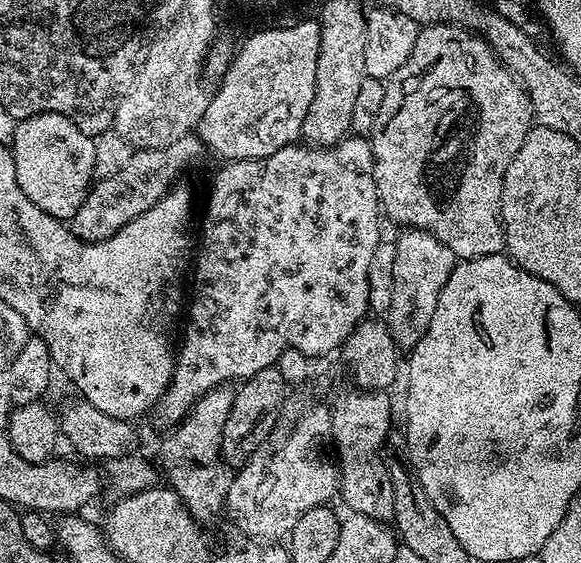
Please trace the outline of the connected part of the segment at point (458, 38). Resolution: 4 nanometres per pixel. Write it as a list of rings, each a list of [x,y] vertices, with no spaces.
[[[429,24],[421,27],[417,34],[417,41],[410,51],[410,56],[402,66],[393,72],[392,76],[384,80],[384,97],[382,107],[378,110],[378,118],[374,118],[374,126],[370,133],[372,145],[372,173],[376,183],[376,193],[380,195],[380,207],[383,215],[388,216],[396,224],[404,224],[405,229],[417,228],[422,232],[429,232],[438,242],[450,246],[460,260],[473,260],[475,256],[498,256],[505,251],[504,228],[500,224],[500,199],[504,175],[518,150],[522,150],[522,142],[526,142],[528,133],[534,127],[532,103],[524,93],[524,88],[506,70],[506,66],[494,54],[494,50],[484,40],[483,36],[473,34],[459,24]]]

